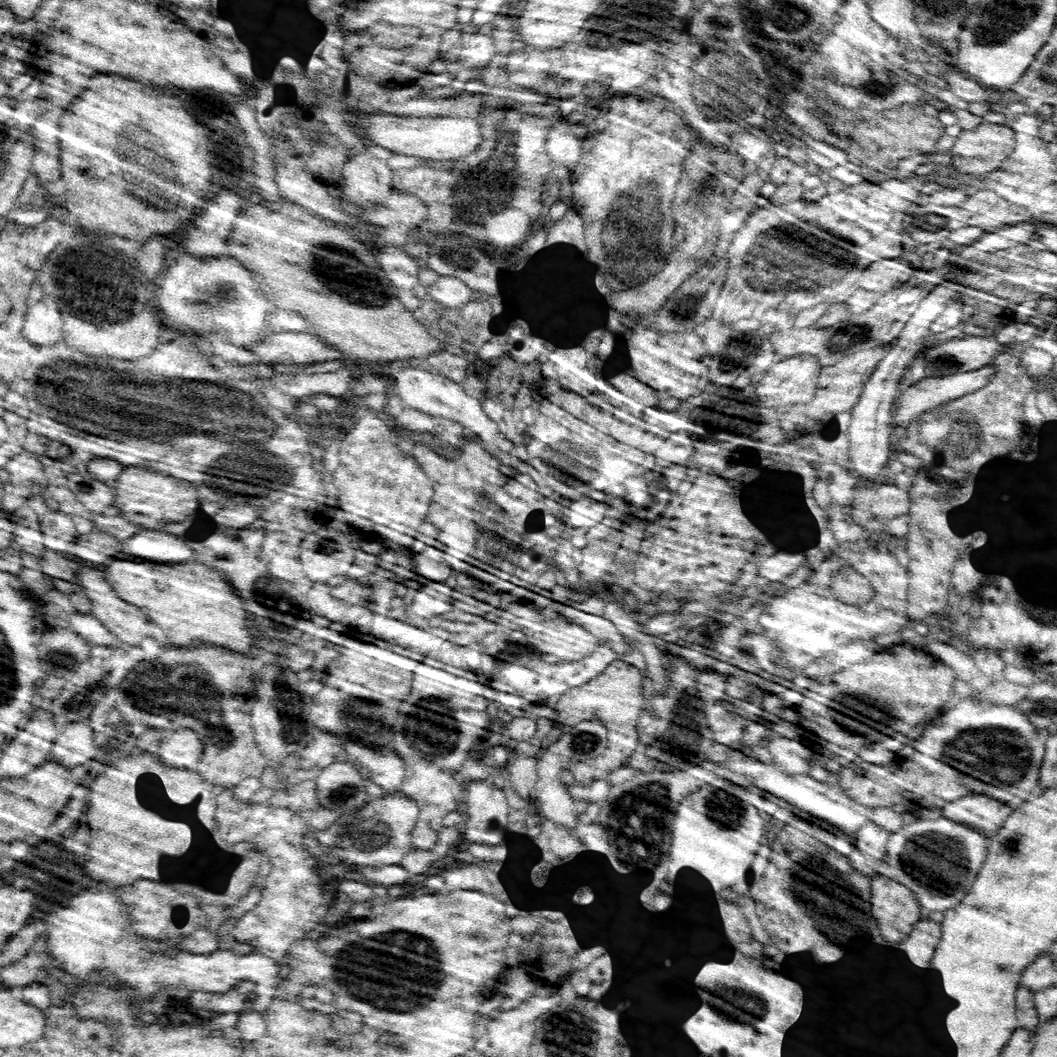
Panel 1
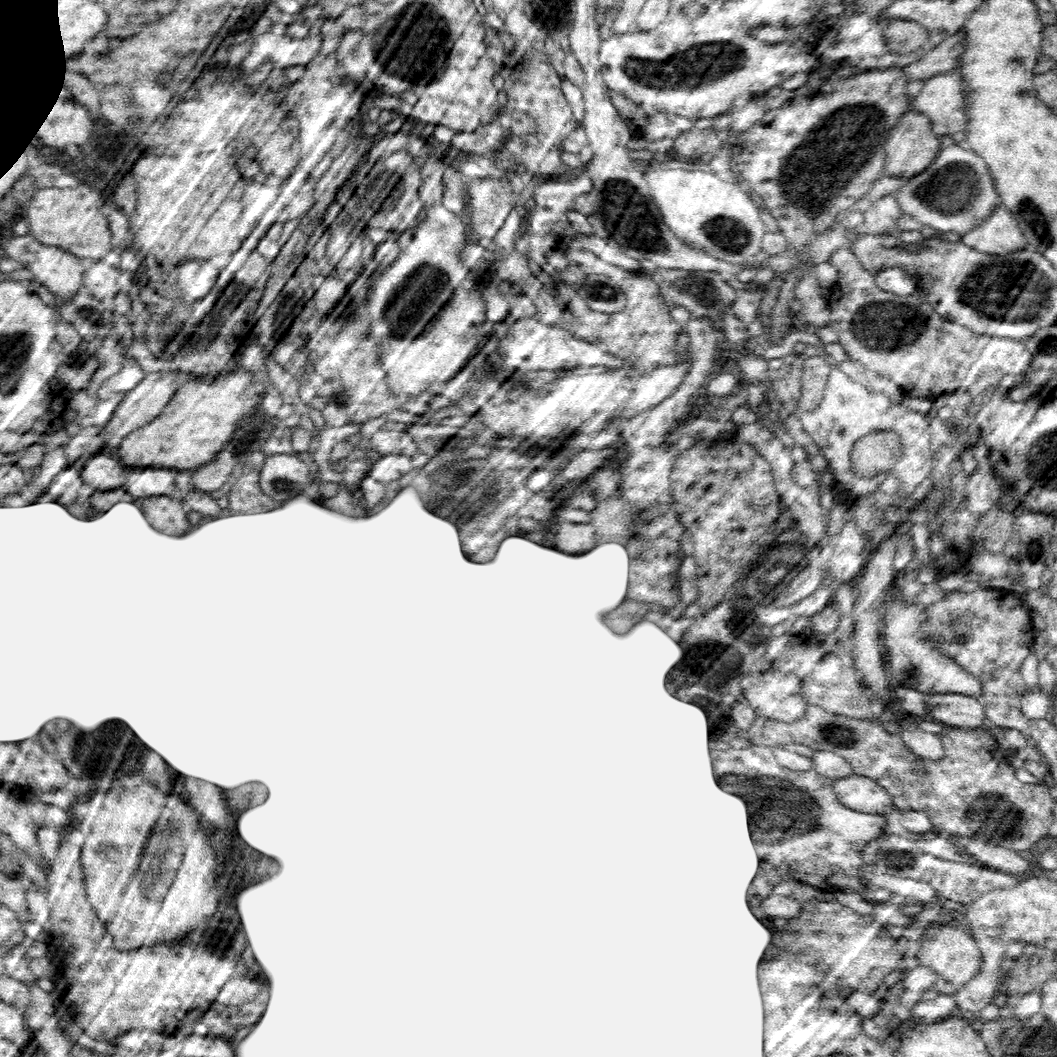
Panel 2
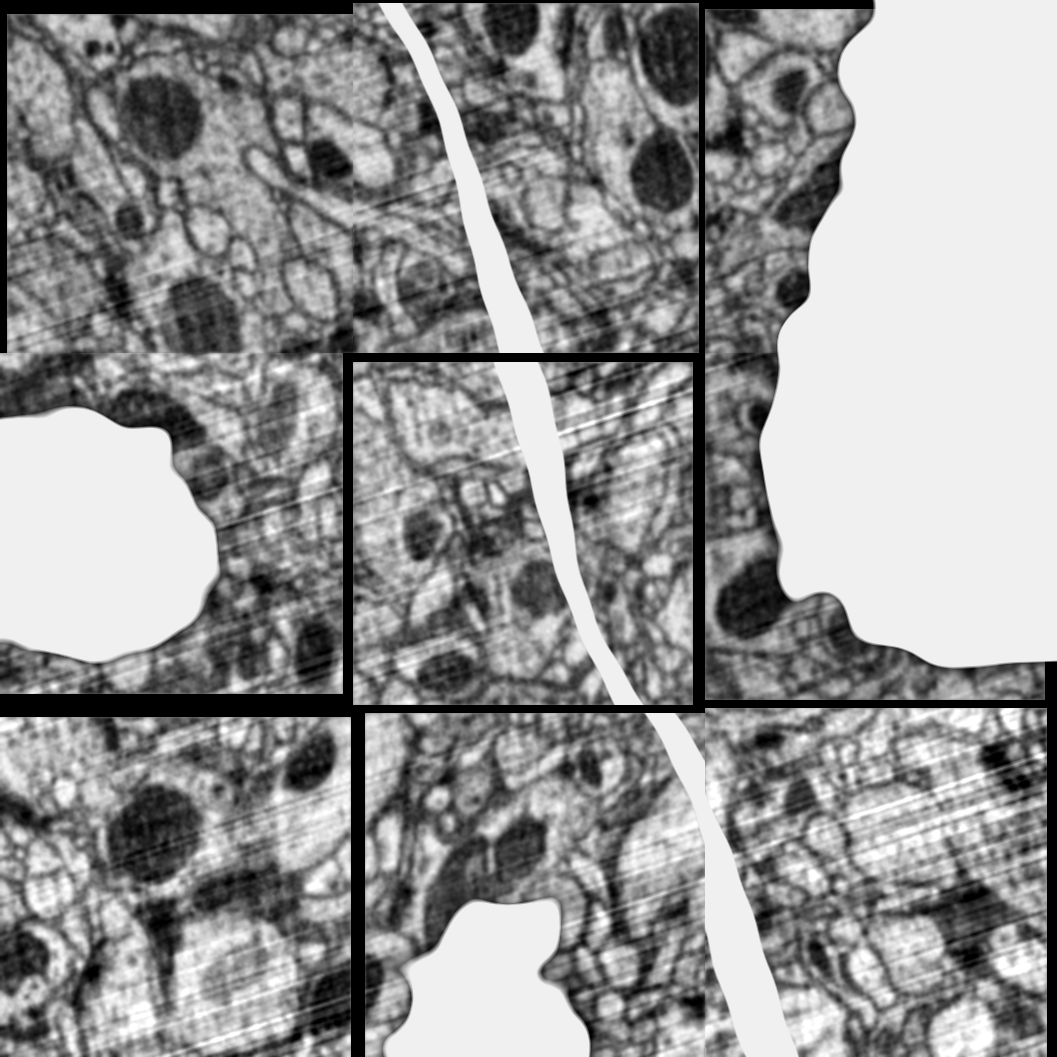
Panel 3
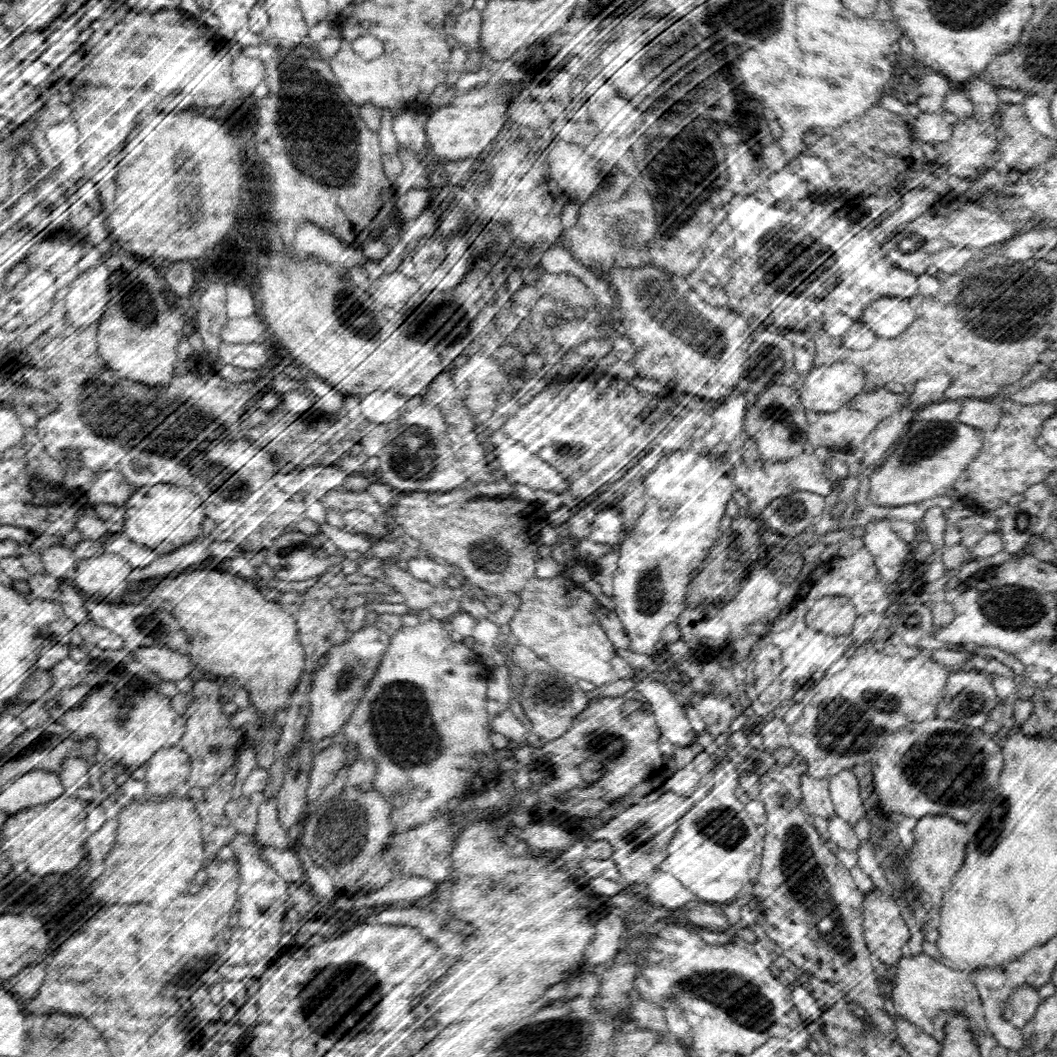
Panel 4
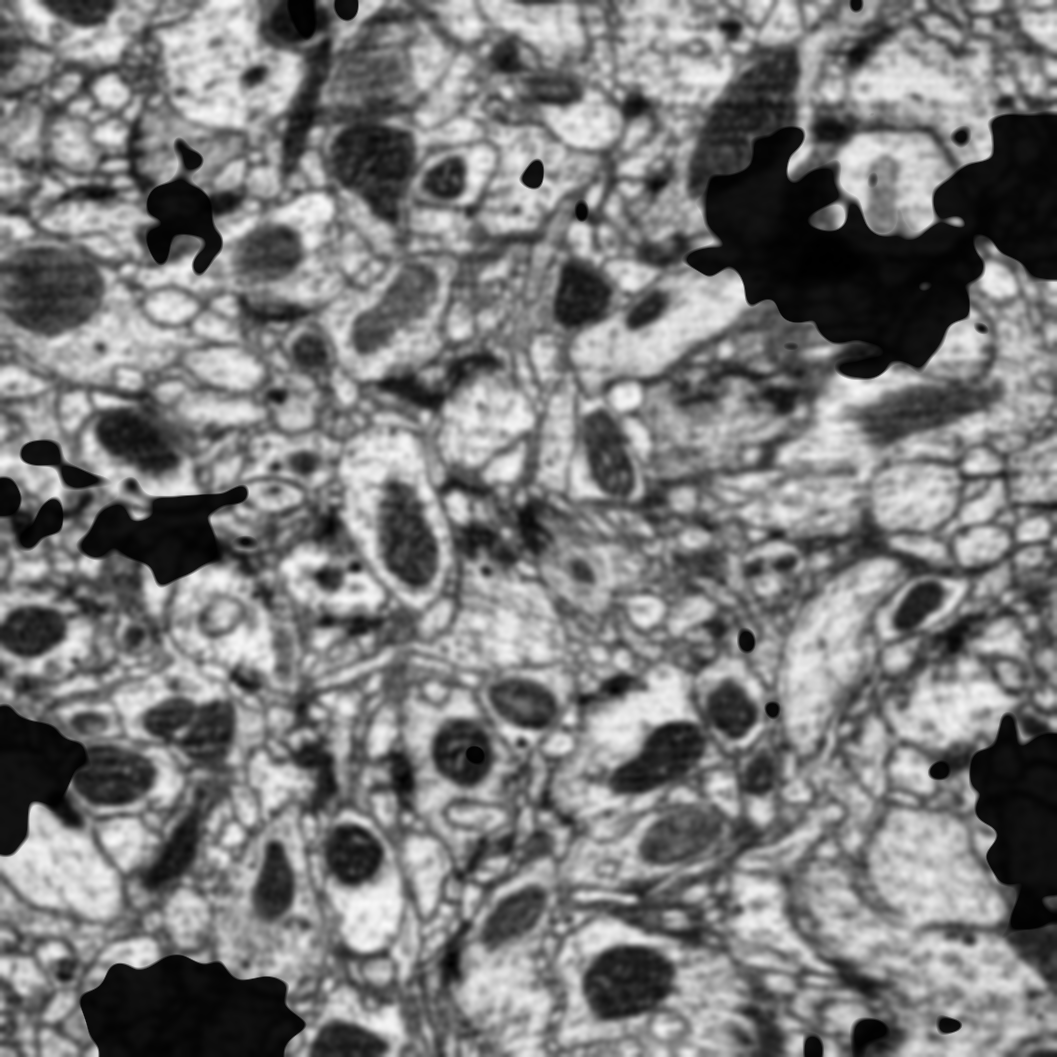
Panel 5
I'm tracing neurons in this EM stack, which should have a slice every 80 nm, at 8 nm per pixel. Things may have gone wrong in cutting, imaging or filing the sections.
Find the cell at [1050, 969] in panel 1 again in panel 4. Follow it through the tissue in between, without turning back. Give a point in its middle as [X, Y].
[994, 987]

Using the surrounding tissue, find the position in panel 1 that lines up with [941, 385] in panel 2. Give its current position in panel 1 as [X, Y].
[923, 657]

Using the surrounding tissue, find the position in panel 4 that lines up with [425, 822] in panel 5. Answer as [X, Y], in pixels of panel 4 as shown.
[640, 801]

